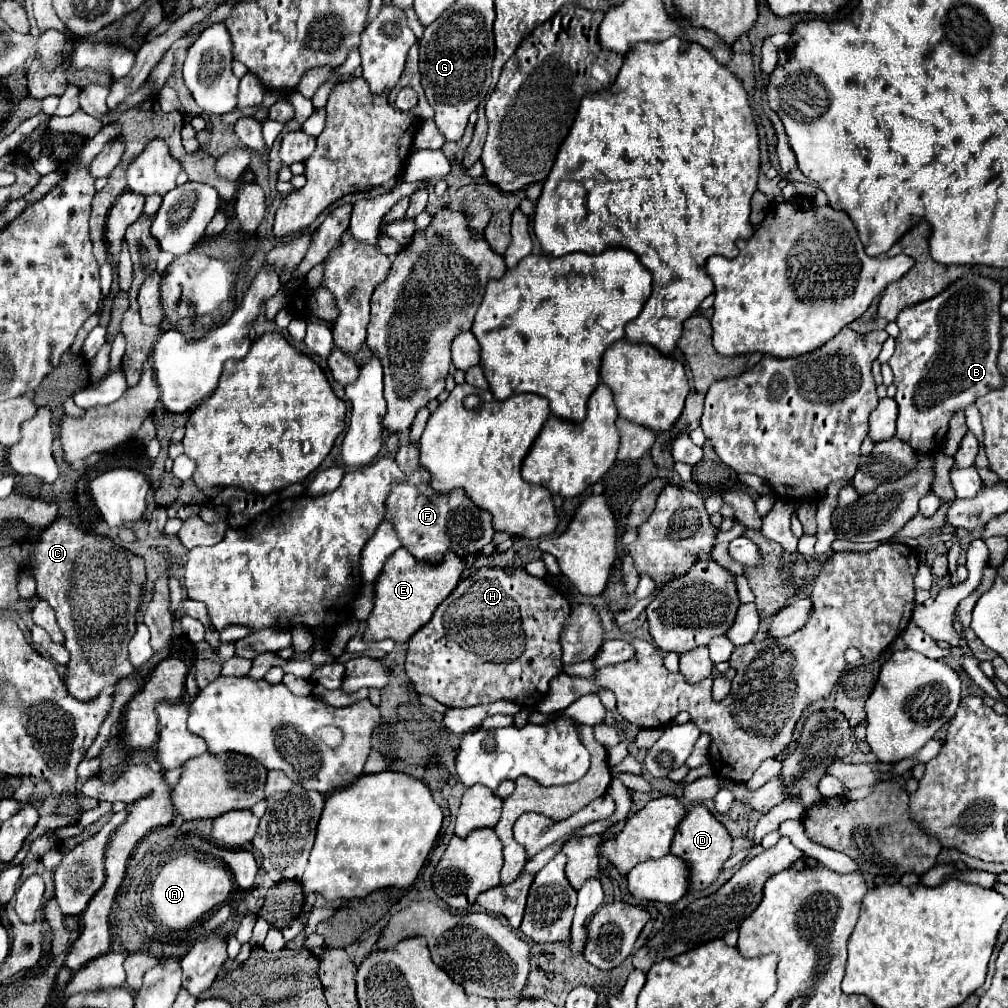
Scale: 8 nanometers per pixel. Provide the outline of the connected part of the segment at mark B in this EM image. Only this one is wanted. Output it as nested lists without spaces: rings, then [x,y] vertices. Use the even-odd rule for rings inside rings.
[[[968,273],[954,281],[938,293],[936,297],[916,303],[914,307],[906,307],[900,311],[896,323],[900,327],[900,335],[896,337],[896,351],[890,357],[888,365],[894,373],[896,397],[898,403],[898,429],[896,437],[906,441],[914,451],[938,453],[944,445],[944,437],[948,431],[948,421],[960,409],[966,409],[970,403],[976,403],[976,397],[982,397],[988,391],[1004,387],[1004,375],[998,369],[998,355],[1002,345],[1000,325],[1000,301],[1002,301],[1002,285],[990,277],[982,277],[978,273]]]

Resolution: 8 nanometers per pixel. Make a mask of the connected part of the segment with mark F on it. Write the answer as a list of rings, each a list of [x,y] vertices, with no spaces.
[[[416,445],[400,447],[396,453],[396,463],[406,473],[406,481],[392,485],[392,491],[386,501],[386,519],[392,521],[402,547],[406,547],[416,559],[438,561],[438,559],[442,559],[442,555],[446,551],[454,551],[460,557],[470,557],[470,555],[480,553],[484,549],[484,545],[488,545],[492,541],[494,527],[492,527],[490,513],[480,509],[478,505],[474,505],[464,489],[454,489],[452,493],[436,493],[430,487],[430,473],[420,465],[420,453],[418,453]]]

